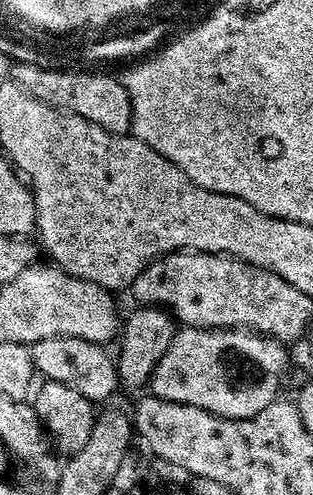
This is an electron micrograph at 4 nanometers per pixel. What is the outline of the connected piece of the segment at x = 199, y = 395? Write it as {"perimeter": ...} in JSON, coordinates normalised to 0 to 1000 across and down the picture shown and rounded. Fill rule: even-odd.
{"perimeter":[[[588,661],[565,671],[559,685],[543,693],[530,717],[498,735],[498,745],[479,764],[479,794],[489,802],[514,802],[556,814],[645,822],[671,830],[690,842],[722,846],[786,846],[850,830],[869,810],[885,808],[895,762],[920,745],[923,699],[904,689],[879,689],[872,681],[843,681],[831,673],[812,673],[789,665],[617,665]],[[716,713],[770,713],[780,721],[818,721],[818,737],[847,754],[834,770],[805,770],[796,778],[776,778],[751,770],[728,756],[728,721]]]}

